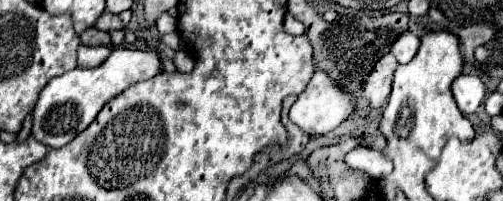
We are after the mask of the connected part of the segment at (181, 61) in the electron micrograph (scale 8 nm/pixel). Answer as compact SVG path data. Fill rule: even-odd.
M178 49L178 51L176 51L176 55L174 55L174 65L176 65L176 69L178 69L178 71L182 71L182 73L192 71L192 67L194 67L194 57L192 57L192 55L188 55L186 51Z

